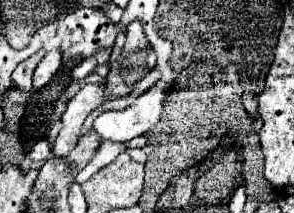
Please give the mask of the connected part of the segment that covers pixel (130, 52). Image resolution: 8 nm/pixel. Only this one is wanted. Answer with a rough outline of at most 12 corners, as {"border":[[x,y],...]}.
{"border":[[139,21],[125,31],[119,63],[125,85],[155,67]]}

